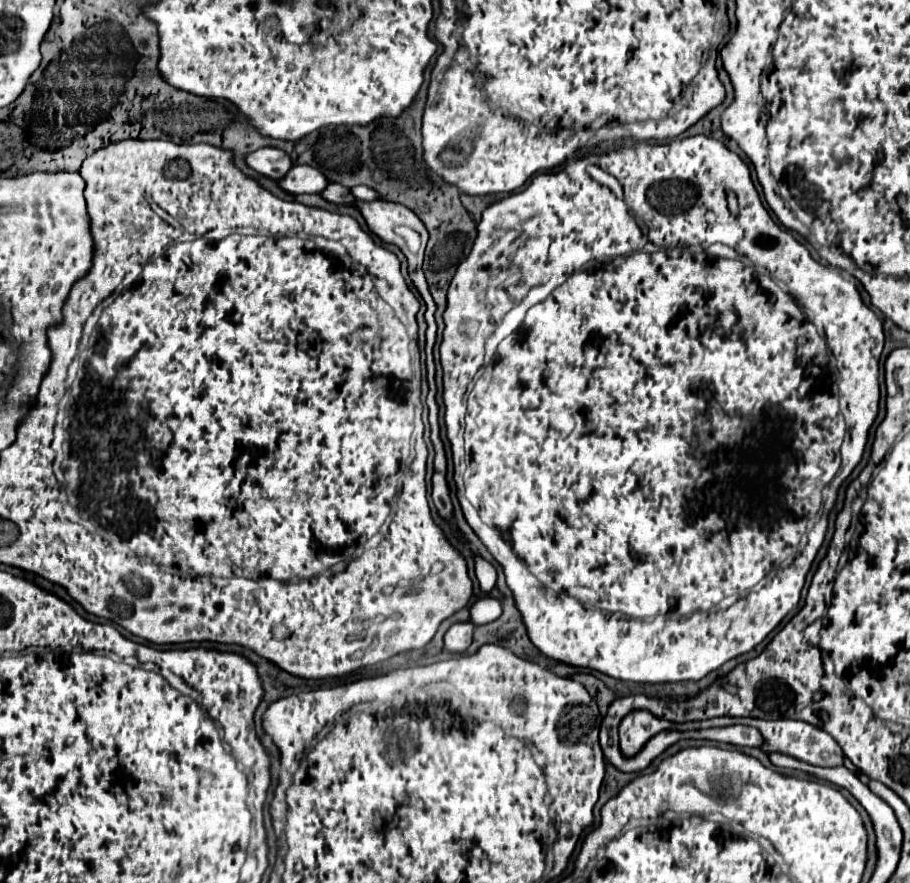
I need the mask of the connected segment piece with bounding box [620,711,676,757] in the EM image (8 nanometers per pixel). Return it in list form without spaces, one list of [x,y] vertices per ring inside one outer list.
[[[634,711],[620,723],[620,749],[624,757],[634,757],[660,731],[676,729],[670,721],[658,721],[652,713]]]

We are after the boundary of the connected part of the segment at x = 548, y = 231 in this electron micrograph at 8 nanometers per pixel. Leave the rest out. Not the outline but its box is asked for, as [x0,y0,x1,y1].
[440,135,884,683]

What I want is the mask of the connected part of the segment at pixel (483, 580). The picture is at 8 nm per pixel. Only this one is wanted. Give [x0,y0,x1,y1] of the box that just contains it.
[474,557,496,595]

